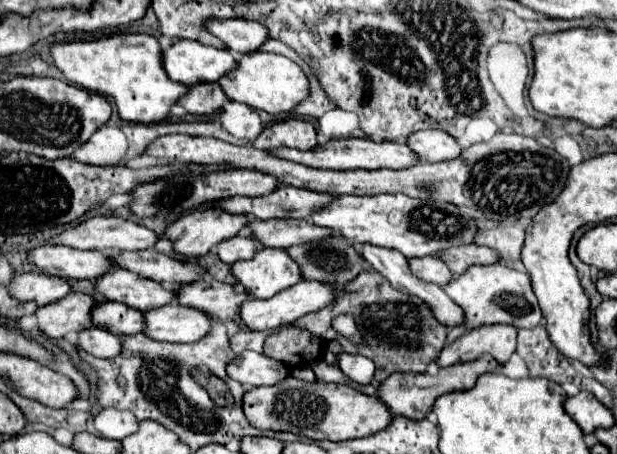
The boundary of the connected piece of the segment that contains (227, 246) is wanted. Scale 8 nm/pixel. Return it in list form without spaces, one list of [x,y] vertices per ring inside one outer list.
[[[235,235],[231,239],[225,239],[217,245],[217,255],[223,263],[231,265],[239,259],[251,259],[255,251],[259,251],[263,245],[255,245],[247,235]]]

